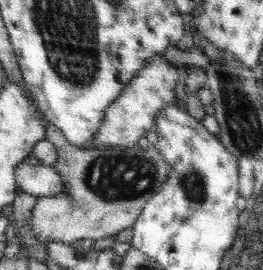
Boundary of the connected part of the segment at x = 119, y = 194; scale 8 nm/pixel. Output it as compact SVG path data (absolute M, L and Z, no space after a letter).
M46 123L44 139L52 142L57 153L53 169L60 177L62 192L50 197L37 198L32 209L30 227L40 243L60 241L64 244L74 244L81 239L102 239L117 235L123 229L133 227L144 210L146 202L160 192L168 176L168 167L155 146L143 151L138 144L130 148L106 147L103 149L80 149L70 144L54 125Z

